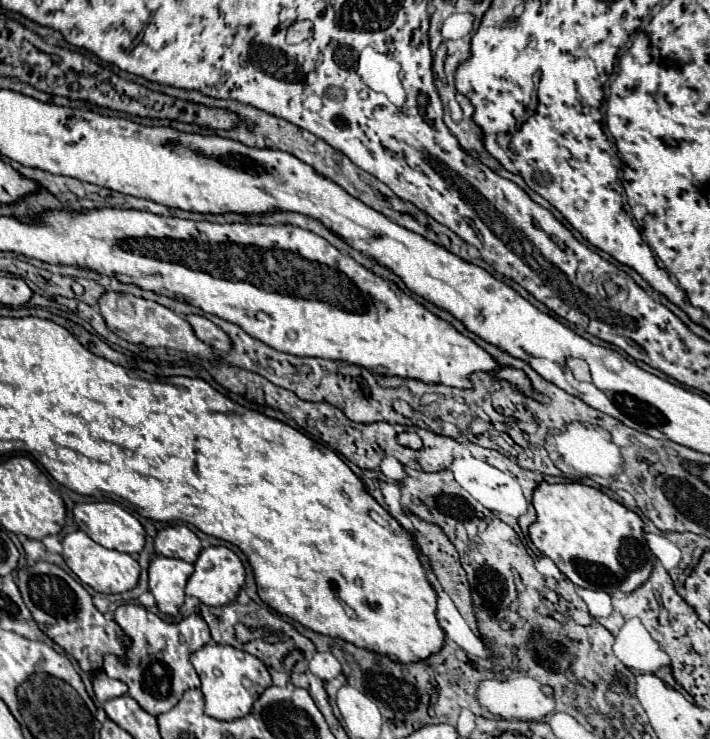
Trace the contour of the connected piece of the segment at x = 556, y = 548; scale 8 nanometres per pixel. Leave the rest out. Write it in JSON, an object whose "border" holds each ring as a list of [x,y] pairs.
{"border":[[[562,482],[540,484],[532,504],[538,512],[538,520],[530,526],[534,546],[576,586],[614,594],[632,592],[650,578],[654,554],[644,540],[644,522],[620,502],[592,486]]]}

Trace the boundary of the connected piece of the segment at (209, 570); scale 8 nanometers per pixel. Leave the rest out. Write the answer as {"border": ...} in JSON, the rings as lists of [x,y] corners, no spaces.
{"border":[[[210,546],[200,552],[196,564],[194,564],[194,574],[188,578],[186,584],[186,596],[198,598],[206,606],[226,606],[232,604],[244,586],[244,566],[242,560],[226,546]]]}

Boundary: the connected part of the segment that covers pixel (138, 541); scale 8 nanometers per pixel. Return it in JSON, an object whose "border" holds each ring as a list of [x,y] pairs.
{"border":[[[114,502],[76,504],[74,518],[80,530],[104,548],[126,554],[140,554],[144,548],[142,524]]]}

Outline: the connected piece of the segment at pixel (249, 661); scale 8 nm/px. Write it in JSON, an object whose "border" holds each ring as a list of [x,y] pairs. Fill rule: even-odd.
{"border":[[[206,644],[204,648],[196,650],[190,656],[200,680],[202,680],[202,692],[206,698],[206,714],[216,720],[238,720],[246,714],[250,714],[254,700],[262,696],[266,688],[272,686],[272,676],[262,660],[256,656],[248,656],[242,650],[236,650],[232,646],[218,646],[218,644]],[[244,678],[252,682],[252,688],[244,688]]]}

